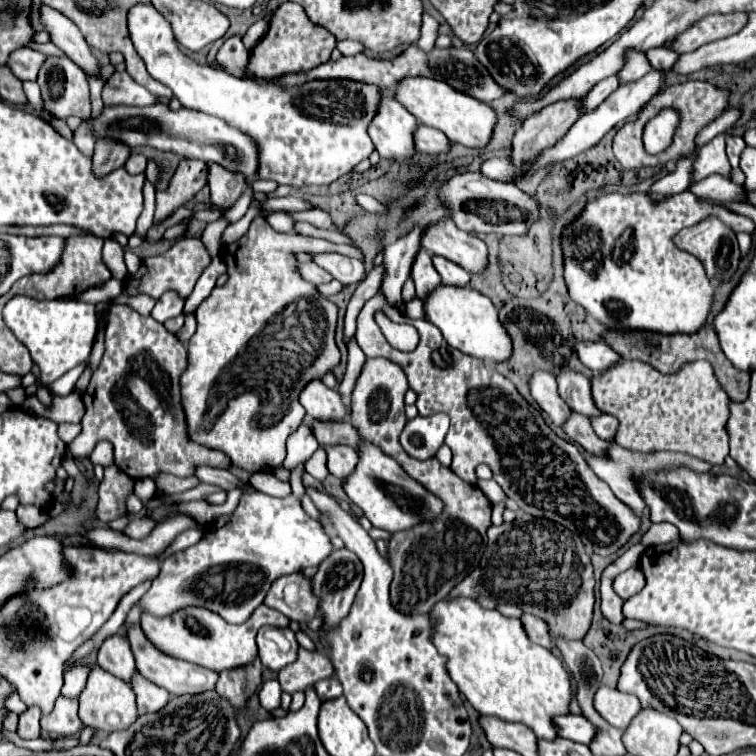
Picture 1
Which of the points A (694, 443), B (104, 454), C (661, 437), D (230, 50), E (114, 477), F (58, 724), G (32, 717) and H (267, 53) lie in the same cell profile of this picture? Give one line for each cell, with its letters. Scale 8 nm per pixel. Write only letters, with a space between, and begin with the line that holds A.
A C
B
D
E
F
G
H

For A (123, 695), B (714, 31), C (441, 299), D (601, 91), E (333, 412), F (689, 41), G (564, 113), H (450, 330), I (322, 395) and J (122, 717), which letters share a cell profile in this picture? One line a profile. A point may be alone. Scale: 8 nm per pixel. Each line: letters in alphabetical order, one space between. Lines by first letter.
A J
B F
C H
D
E I
G

